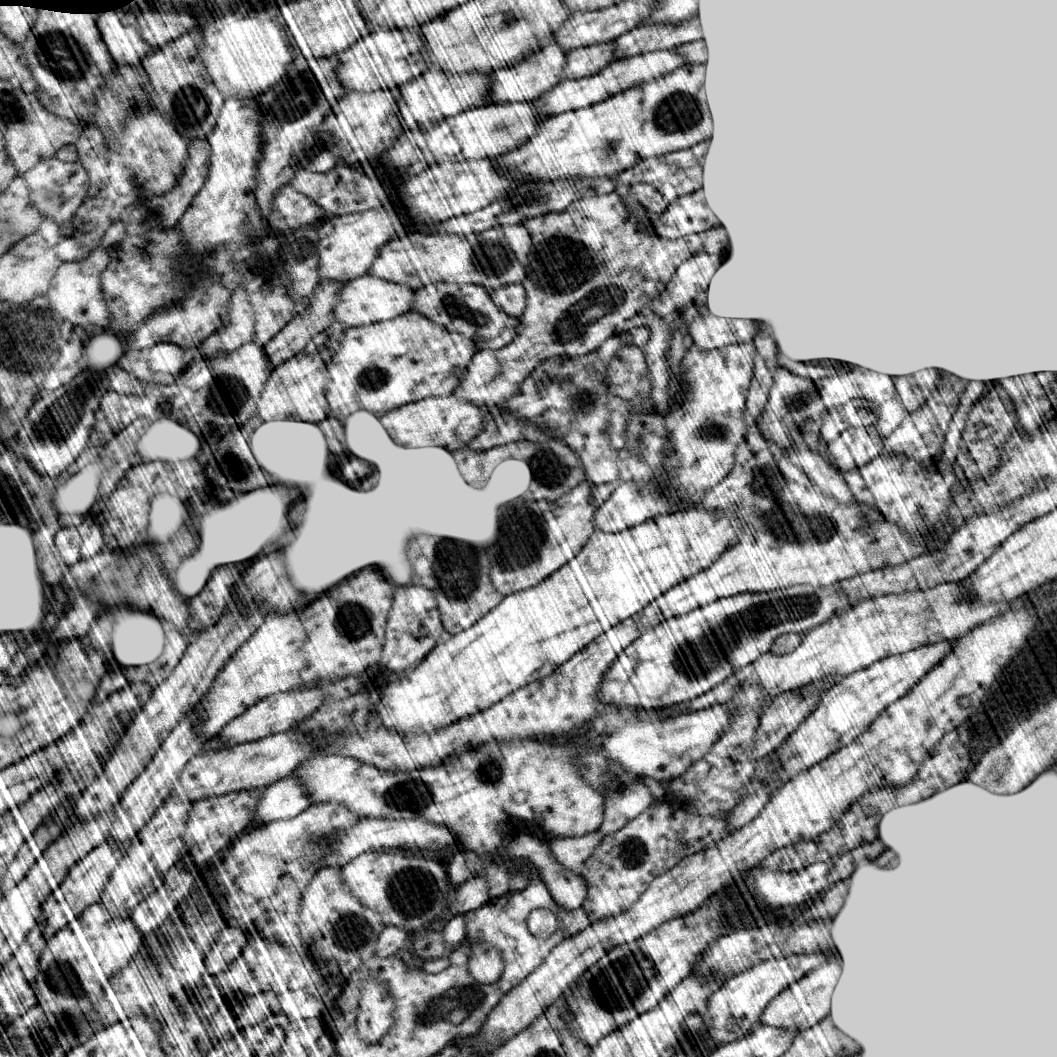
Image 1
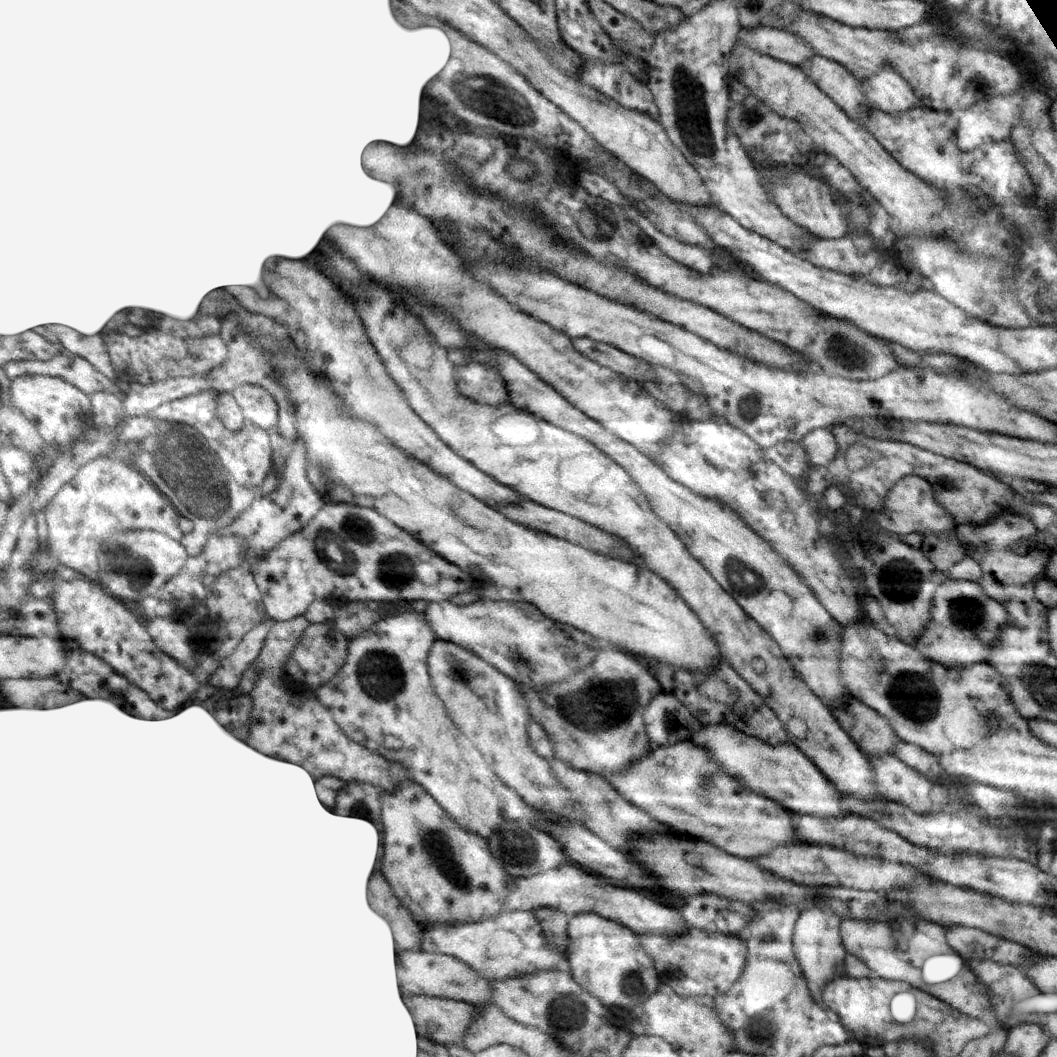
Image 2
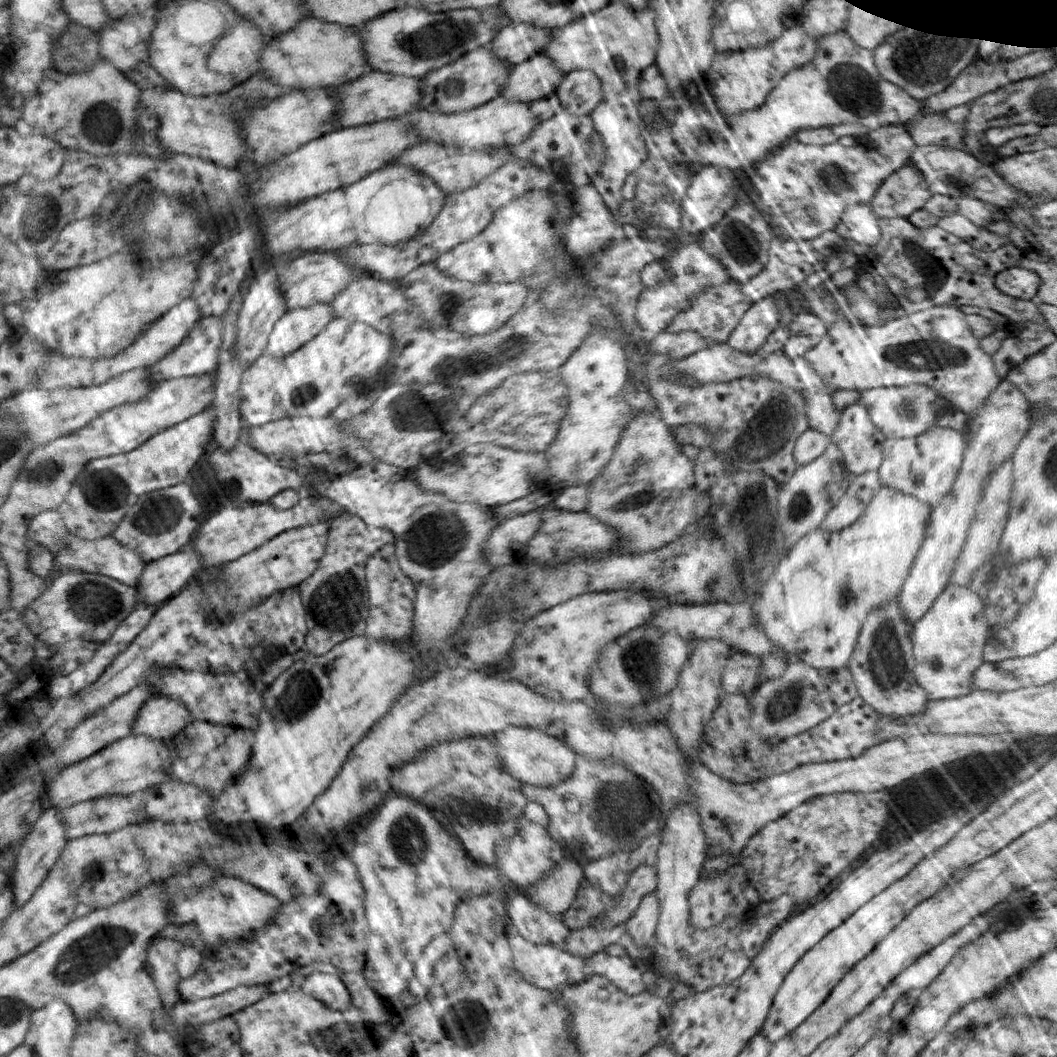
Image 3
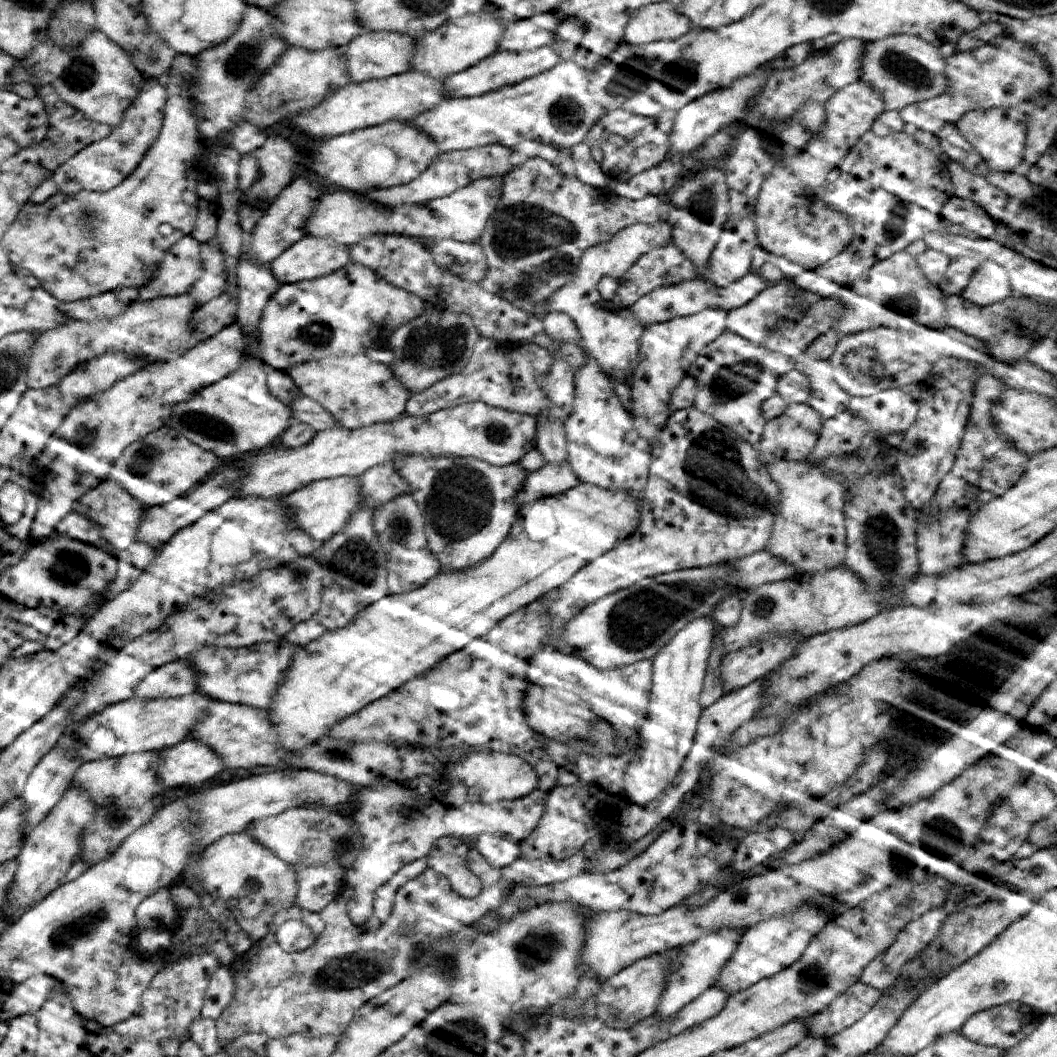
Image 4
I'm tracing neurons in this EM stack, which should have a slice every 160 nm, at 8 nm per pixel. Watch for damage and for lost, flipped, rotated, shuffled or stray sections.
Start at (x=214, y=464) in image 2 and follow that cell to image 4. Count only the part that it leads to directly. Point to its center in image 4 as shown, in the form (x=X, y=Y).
(x=772, y=309)

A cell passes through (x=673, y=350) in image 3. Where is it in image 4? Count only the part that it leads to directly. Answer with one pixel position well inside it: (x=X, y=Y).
(x=694, y=296)

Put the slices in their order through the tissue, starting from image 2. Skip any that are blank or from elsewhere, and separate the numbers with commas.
2, 1, 4, 3

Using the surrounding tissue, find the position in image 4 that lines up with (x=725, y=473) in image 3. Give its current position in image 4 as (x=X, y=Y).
(x=674, y=441)

